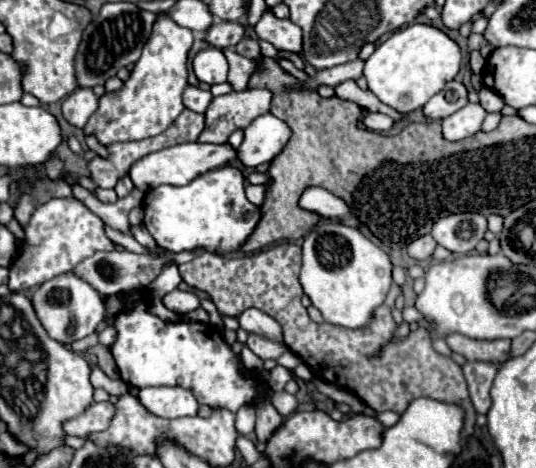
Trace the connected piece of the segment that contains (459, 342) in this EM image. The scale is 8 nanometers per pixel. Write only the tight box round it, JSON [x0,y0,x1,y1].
[445,334,511,362]

